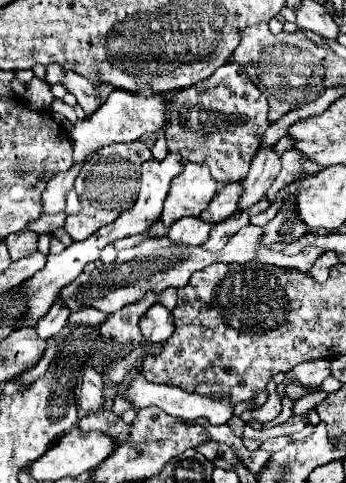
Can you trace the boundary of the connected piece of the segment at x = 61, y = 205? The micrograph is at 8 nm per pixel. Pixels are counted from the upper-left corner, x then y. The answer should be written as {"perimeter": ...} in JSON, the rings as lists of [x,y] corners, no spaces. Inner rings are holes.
{"perimeter":[[[75,165],[69,171],[55,173],[55,177],[51,177],[51,181],[47,183],[47,189],[41,195],[43,213],[61,213],[65,209],[65,197],[73,189],[73,183],[79,171],[81,171],[81,165]]]}

